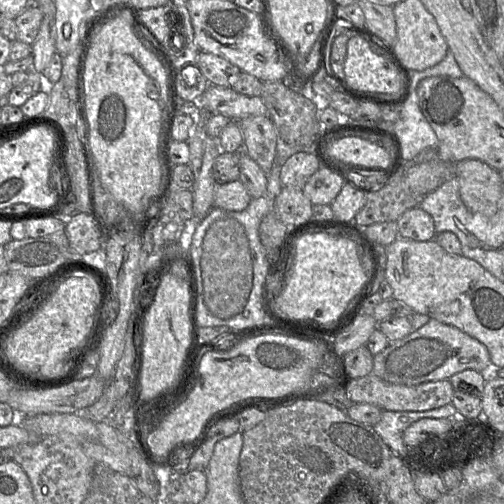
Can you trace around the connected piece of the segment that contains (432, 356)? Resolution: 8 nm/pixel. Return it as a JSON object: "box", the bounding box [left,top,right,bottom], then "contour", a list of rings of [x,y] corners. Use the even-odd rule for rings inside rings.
{"box":[372,319,494,386],"contour":[[[435,319],[408,336],[389,342],[389,345],[373,357],[372,373],[381,380],[404,386],[449,379],[466,369],[480,372],[484,377],[494,373],[489,352],[484,344],[458,328]]]}

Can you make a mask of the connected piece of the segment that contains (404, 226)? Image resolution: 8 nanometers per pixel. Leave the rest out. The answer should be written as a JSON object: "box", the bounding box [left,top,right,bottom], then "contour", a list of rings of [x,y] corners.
{"box":[397,207,435,242],"contour":[[[420,207],[404,212],[397,220],[398,237],[425,242],[435,239],[433,218]]]}

